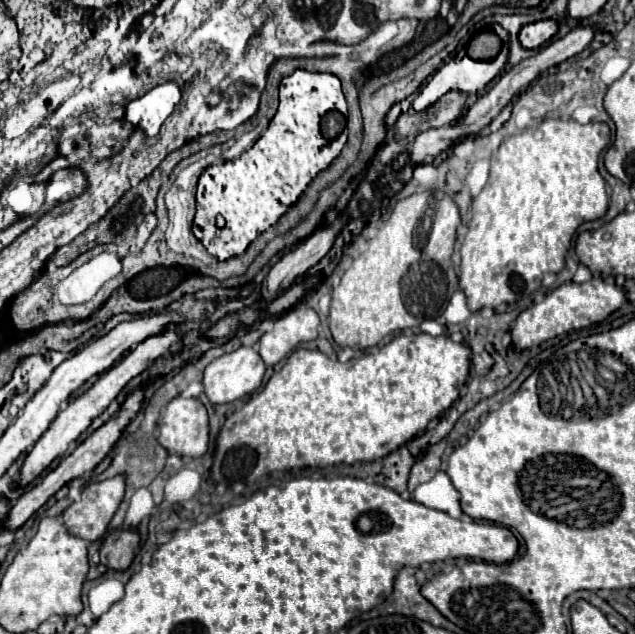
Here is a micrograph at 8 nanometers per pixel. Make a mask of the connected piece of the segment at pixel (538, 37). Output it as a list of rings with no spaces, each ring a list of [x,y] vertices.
[[[552,18],[526,24],[520,32],[520,42],[526,50],[536,50],[558,32],[558,22]]]

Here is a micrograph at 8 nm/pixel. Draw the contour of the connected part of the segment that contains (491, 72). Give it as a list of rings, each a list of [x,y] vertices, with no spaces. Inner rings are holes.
[[[460,50],[450,62],[434,72],[434,76],[422,88],[422,94],[428,94],[432,100],[440,98],[448,90],[476,94],[488,82],[492,82],[502,68],[504,64],[500,64],[500,56],[496,60],[472,60],[464,50]]]

